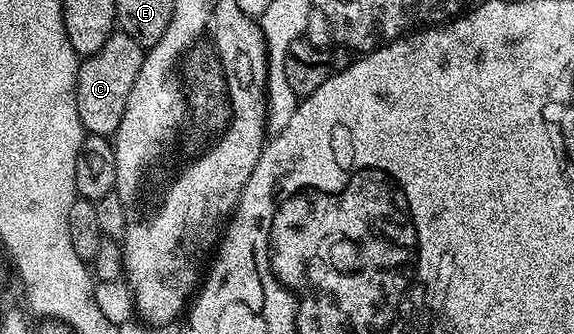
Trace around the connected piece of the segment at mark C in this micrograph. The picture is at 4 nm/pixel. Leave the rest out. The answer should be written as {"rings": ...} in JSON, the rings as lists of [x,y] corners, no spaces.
{"rings":[[[114,32],[98,48],[98,52],[87,55],[80,63],[76,77],[76,103],[78,120],[82,120],[88,134],[103,138],[115,135],[118,124],[122,122],[122,112],[128,99],[130,88],[144,63],[145,47],[139,46],[130,36]]]}

